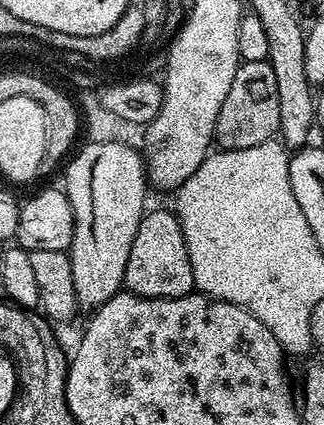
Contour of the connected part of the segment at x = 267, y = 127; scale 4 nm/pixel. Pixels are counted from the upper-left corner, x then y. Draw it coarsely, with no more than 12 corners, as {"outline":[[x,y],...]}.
{"outline":[[242,61],[217,114],[214,143],[245,150],[276,139],[277,77]]}

